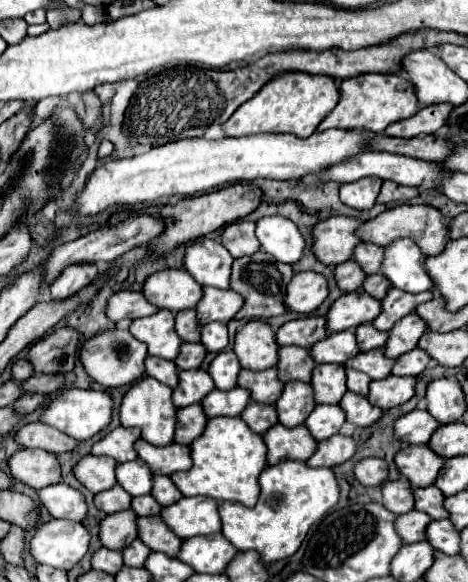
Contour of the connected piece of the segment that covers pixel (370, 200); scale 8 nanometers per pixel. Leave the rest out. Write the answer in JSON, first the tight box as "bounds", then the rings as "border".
{"bounds":[340,178,380,210],"border":[[[360,178],[358,182],[340,186],[340,200],[356,210],[370,210],[380,192],[380,178]]]}

